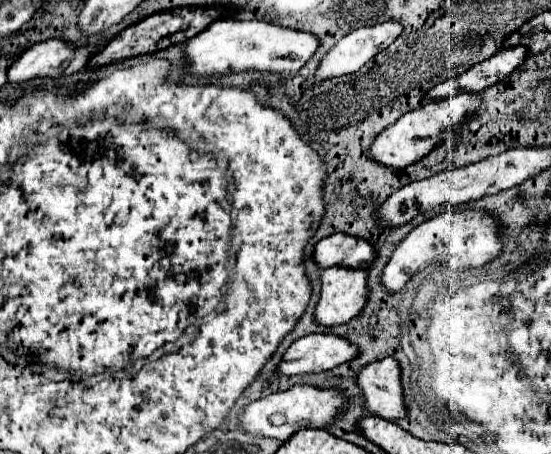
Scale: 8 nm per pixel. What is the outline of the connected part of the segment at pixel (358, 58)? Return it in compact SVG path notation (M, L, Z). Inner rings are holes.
M395 21L379 23L375 27L355 29L345 35L335 47L331 47L317 65L315 81L327 81L359 71L379 51L383 51L403 31Z

